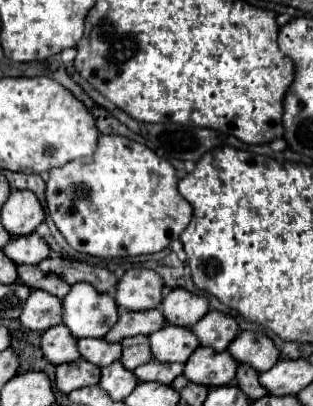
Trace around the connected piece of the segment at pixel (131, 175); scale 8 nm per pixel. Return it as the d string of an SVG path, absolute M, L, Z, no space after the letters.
M100 135L96 153L90 159L76 159L64 167L48 171L46 207L66 243L78 253L100 259L158 253L166 249L170 241L180 237L192 217L192 207L178 193L176 183L178 179L174 167L146 145L120 135Z

